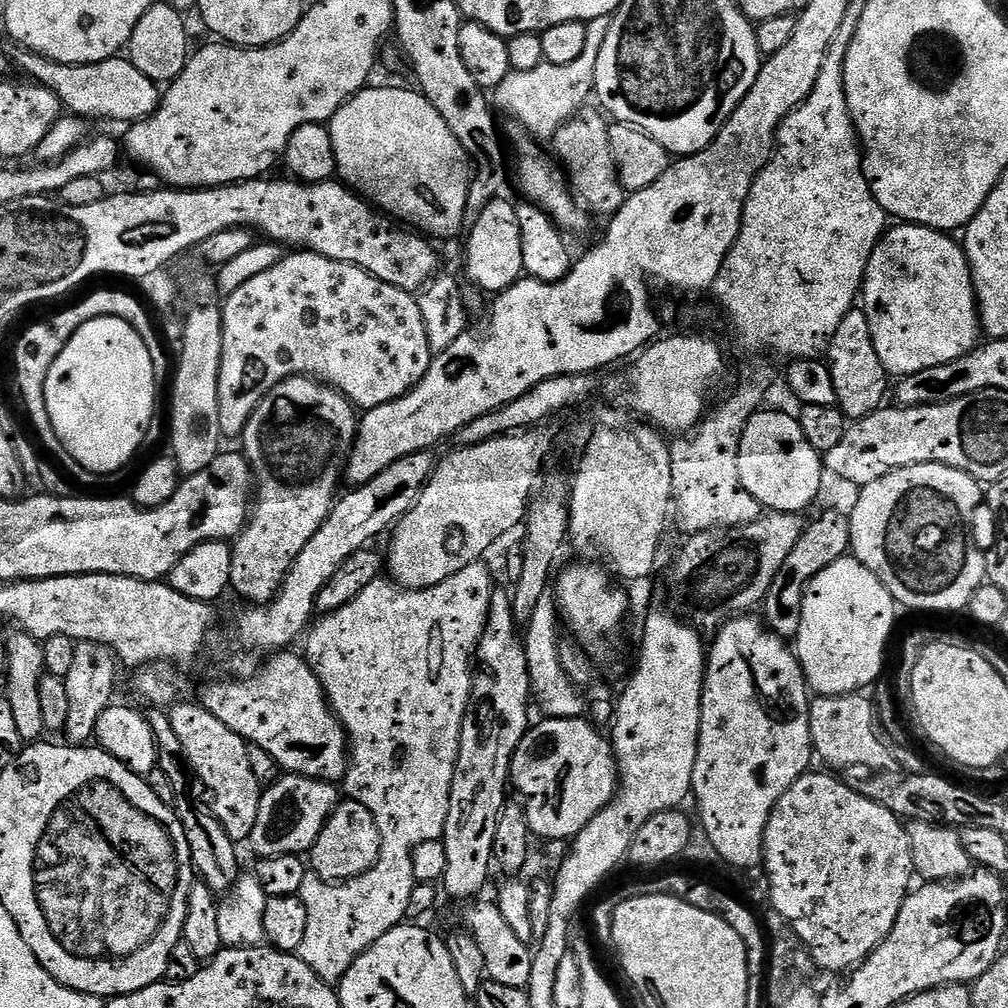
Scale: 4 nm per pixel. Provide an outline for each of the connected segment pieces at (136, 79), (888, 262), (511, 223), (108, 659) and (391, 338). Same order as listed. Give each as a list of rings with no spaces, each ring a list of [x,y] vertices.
[[[16,46],[13,49],[13,52],[10,52],[13,65],[17,69],[21,68],[28,75],[25,77],[29,81],[38,83],[54,93],[61,105],[73,116],[81,117],[88,122],[93,122],[92,120],[121,120],[124,126],[128,126],[137,120],[150,118],[158,110],[162,92],[156,81],[146,78],[146,74],[142,74],[142,70],[138,70],[138,66],[134,66],[131,60],[123,55],[112,56],[108,60],[93,64],[62,64],[37,52],[31,52],[29,48]]]
[[[900,222],[895,226],[889,227],[885,231],[884,235],[880,237],[880,241],[876,244],[875,250],[870,254],[868,265],[864,271],[862,307],[870,324],[870,338],[874,344],[874,350],[878,352],[878,358],[882,362],[882,366],[888,371],[889,377],[899,378],[910,374],[918,374],[922,370],[930,370],[934,366],[942,366],[962,358],[967,352],[977,347],[979,340],[976,339],[981,339],[982,329],[980,318],[976,311],[976,295],[972,289],[972,271],[968,269],[968,260],[964,256],[963,247],[957,241],[955,244],[952,241],[953,237],[947,232],[939,232],[933,228],[923,228],[921,224],[907,222]]]
[[[497,198],[488,203],[474,227],[467,229],[468,249],[464,252],[464,268],[481,293],[499,294],[525,275],[522,262],[522,230],[518,226],[516,204]]]
[[[80,642],[74,648],[74,662],[64,677],[66,695],[70,701],[70,715],[66,718],[63,735],[73,745],[84,746],[95,737],[98,718],[102,718],[102,710],[106,710],[114,702],[112,696],[116,692],[116,664],[118,657],[112,649],[104,644]]]
[[[296,250],[288,255],[281,258],[274,266],[270,266],[270,270],[257,274],[255,278],[250,278],[250,282],[238,286],[238,290],[234,290],[234,294],[230,294],[223,301],[220,318],[222,322],[222,350],[220,351],[220,373],[218,374],[218,422],[220,423],[221,437],[239,437],[243,433],[250,414],[256,409],[258,402],[262,402],[264,395],[270,390],[274,390],[274,386],[278,386],[283,380],[289,380],[292,376],[306,376],[330,384],[338,389],[357,409],[367,410],[377,408],[407,394],[426,374],[432,361],[434,353],[426,338],[426,322],[422,322],[420,301],[413,293],[390,286],[386,282],[374,278],[358,266],[331,260],[325,256],[319,256],[316,252]]]

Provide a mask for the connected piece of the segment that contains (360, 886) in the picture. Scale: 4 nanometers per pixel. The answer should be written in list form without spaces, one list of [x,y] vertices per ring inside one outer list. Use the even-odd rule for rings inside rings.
[[[484,562],[466,566],[466,570],[458,570],[458,574],[446,578],[446,582],[438,582],[438,586],[433,588],[398,590],[397,585],[391,579],[381,578],[370,582],[370,586],[366,586],[362,590],[362,594],[358,594],[358,598],[346,602],[346,606],[321,615],[320,621],[317,619],[307,633],[307,636],[309,635],[308,652],[306,651],[308,665],[314,670],[318,682],[324,688],[324,693],[328,695],[328,704],[336,713],[336,717],[339,718],[340,725],[348,733],[350,741],[350,763],[348,773],[342,781],[342,788],[344,787],[348,791],[345,792],[347,799],[362,802],[362,806],[366,806],[366,810],[370,810],[370,814],[374,814],[374,822],[378,822],[380,827],[380,860],[369,872],[353,880],[341,880],[339,882],[329,882],[318,875],[310,874],[302,882],[299,898],[306,906],[306,938],[302,938],[302,946],[298,949],[298,955],[300,959],[306,962],[306,966],[315,970],[323,980],[339,982],[348,973],[355,960],[370,945],[378,942],[378,938],[382,938],[382,934],[386,934],[391,928],[398,927],[408,916],[410,894],[418,883],[412,865],[412,852],[422,842],[439,840],[443,837],[446,826],[446,810],[450,810],[450,786],[454,778],[456,759],[460,753],[460,731],[462,730],[464,715],[468,709],[468,699],[472,693],[476,647],[480,645],[480,635],[488,625],[488,611],[490,610],[490,598],[493,591],[492,576],[488,573],[488,568]]]

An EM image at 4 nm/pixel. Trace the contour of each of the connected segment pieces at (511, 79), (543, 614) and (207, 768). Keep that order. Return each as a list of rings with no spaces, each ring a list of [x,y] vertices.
[[[603,16],[587,21],[586,50],[575,62],[567,66],[539,64],[534,70],[511,71],[494,90],[494,104],[512,120],[517,120],[525,128],[529,137],[540,142],[551,141],[557,130],[572,119],[593,95],[596,87],[596,67],[598,54],[602,50],[602,42],[606,42],[606,34],[612,25],[612,16]]]
[[[547,592],[538,598],[534,614],[526,622],[524,630],[525,652],[528,660],[528,672],[531,674],[532,692],[535,703],[547,719],[579,719],[588,710],[588,700],[578,694],[579,689],[565,674],[561,664],[560,641],[558,642],[558,626],[560,627],[560,611],[553,593]]]
[[[177,703],[171,709],[170,715],[174,734],[178,734],[178,742],[182,742],[182,750],[186,750],[186,758],[190,758],[197,780],[209,793],[236,788],[236,816],[225,815],[224,828],[232,833],[233,837],[251,837],[252,828],[258,818],[258,810],[261,808],[262,784],[254,774],[254,770],[250,770],[249,745],[237,732],[218,722],[218,718],[214,718],[214,714],[210,714],[199,703],[184,703]]]

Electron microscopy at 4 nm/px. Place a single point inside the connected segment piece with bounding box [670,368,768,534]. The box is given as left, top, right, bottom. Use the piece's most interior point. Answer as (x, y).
(707, 492)

